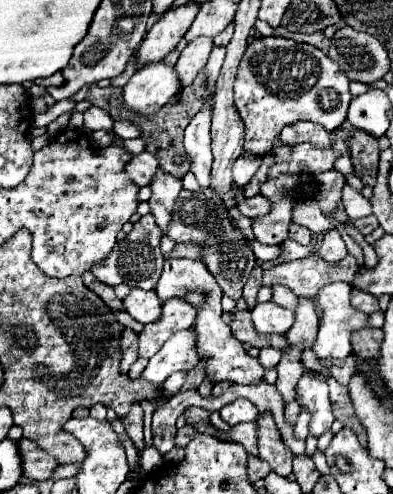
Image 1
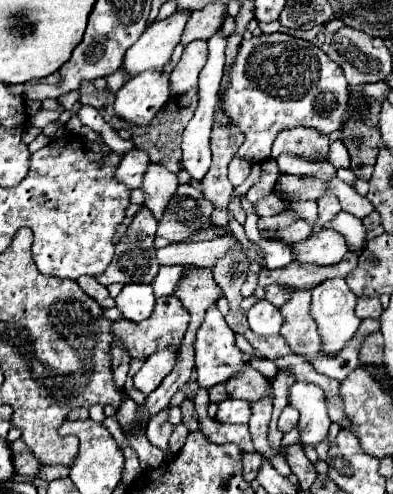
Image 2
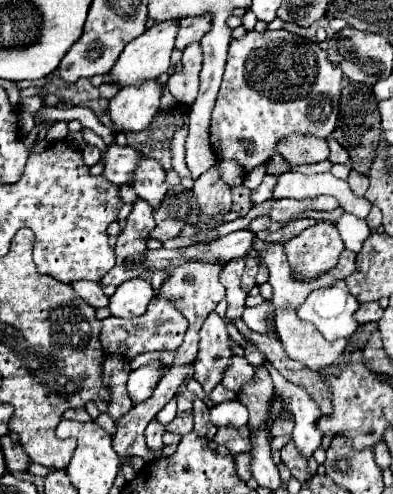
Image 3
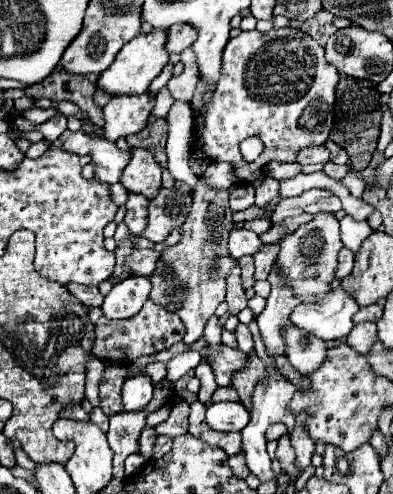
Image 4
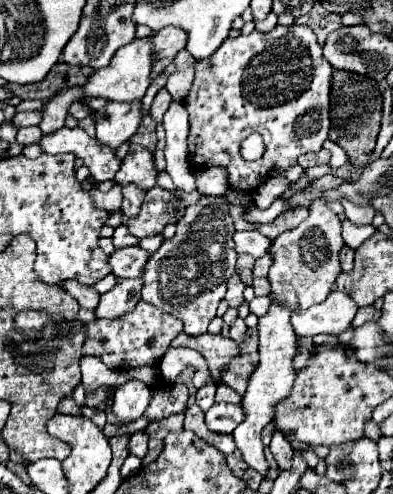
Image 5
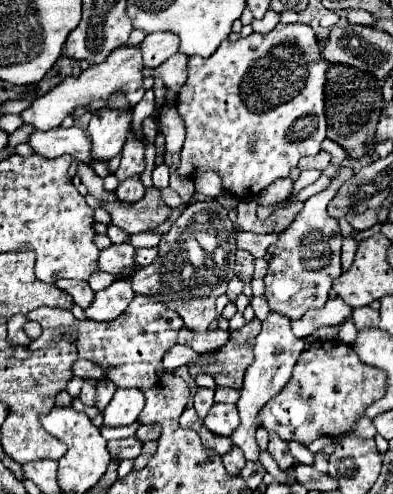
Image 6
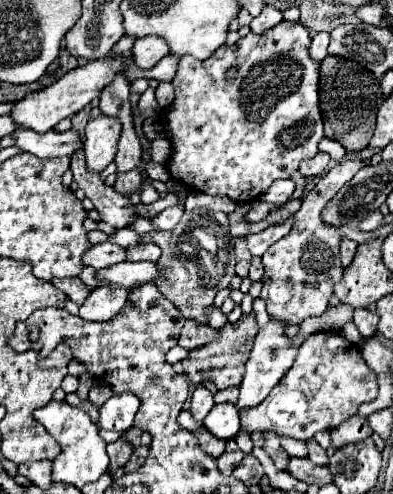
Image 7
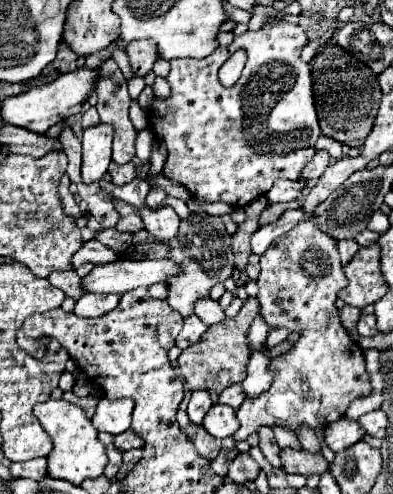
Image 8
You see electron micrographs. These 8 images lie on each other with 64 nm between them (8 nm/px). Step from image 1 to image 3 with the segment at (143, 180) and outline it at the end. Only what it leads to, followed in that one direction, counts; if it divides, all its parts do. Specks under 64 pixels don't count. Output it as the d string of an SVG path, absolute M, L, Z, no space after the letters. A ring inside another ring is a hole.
M108 146L104 154L104 176L114 184L132 184L132 172L140 162L140 154L130 146Z

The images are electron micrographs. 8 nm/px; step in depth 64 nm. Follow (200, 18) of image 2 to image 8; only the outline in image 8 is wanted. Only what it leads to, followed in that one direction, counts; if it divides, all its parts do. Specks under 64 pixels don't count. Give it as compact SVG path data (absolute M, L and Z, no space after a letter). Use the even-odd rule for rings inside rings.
M154 40L130 42L126 48L126 54L130 58L130 64L132 64L136 76L146 76L152 70L154 62L160 58L158 46Z

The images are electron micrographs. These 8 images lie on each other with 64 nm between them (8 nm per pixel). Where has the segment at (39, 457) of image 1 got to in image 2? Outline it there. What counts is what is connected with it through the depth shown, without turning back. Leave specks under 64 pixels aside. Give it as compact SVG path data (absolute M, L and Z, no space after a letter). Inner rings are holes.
M16 440L10 442L12 454L14 454L14 464L16 464L16 474L20 476L28 476L28 478L36 478L42 462L34 456L34 452L24 444L24 440Z

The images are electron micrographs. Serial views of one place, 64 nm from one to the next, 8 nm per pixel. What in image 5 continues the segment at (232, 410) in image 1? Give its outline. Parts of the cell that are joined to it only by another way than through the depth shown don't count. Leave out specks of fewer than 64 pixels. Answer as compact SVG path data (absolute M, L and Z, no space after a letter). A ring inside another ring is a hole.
M214 404L206 412L208 428L218 434L232 434L242 420L244 420L244 410L240 404Z

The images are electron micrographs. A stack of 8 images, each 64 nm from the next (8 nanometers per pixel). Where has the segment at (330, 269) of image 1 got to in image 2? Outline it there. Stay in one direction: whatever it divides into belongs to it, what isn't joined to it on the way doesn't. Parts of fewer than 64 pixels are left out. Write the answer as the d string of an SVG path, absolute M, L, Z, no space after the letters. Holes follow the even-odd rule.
M348 252L344 260L332 266L300 264L292 260L284 268L276 268L276 270L262 268L258 284L264 288L270 284L282 284L282 286L296 288L296 290L312 290L330 278L346 278L356 268L356 264L358 264L358 256L354 252Z

